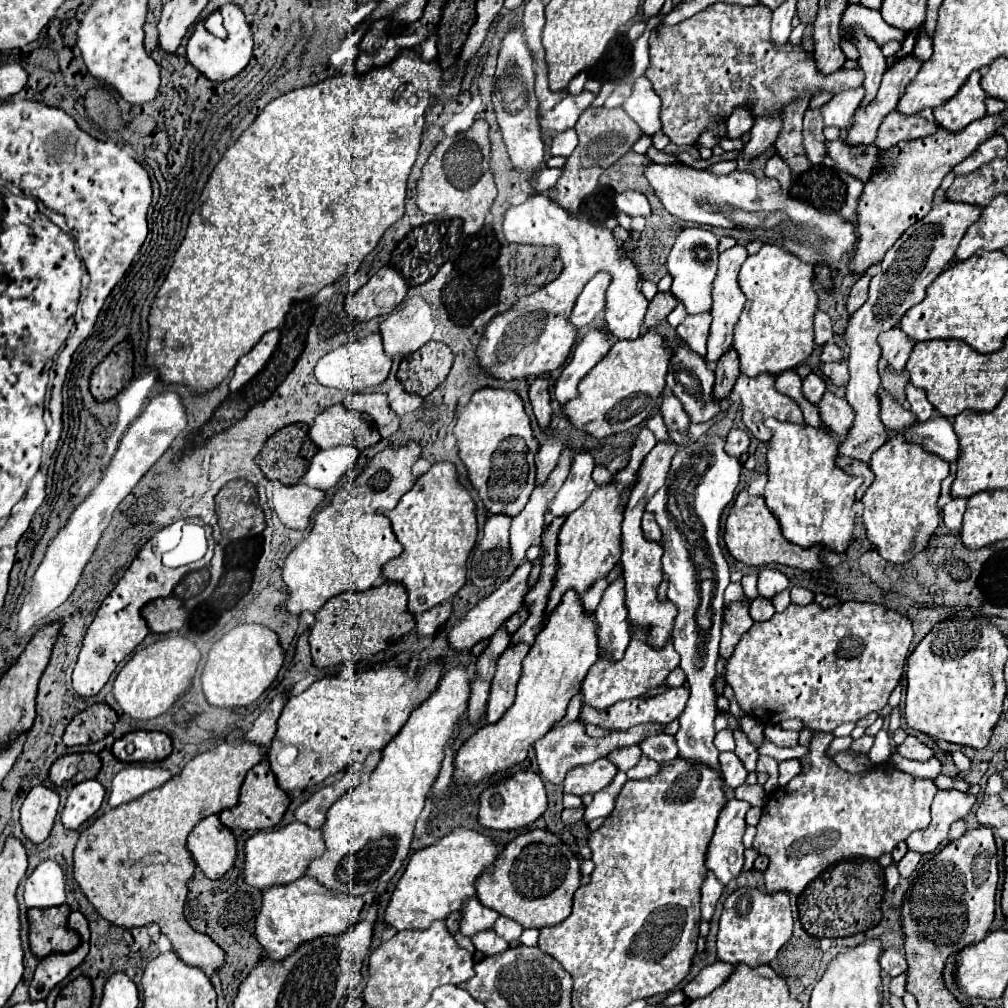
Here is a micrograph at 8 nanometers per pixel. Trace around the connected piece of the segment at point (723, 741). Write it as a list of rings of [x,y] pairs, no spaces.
[[[726,728],[726,730],[718,732],[716,738],[714,738],[714,746],[716,746],[720,752],[724,752],[724,750],[734,750],[734,736],[732,736],[732,730]]]

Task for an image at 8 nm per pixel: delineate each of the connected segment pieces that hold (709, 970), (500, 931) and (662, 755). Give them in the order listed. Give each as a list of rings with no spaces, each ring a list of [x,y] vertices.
[[[716,962],[716,964],[704,966],[704,968],[700,970],[700,974],[682,988],[682,992],[686,994],[688,1000],[706,996],[706,994],[710,994],[710,990],[718,988],[718,986],[722,984],[722,980],[726,980],[726,976],[730,974],[732,968],[734,968],[734,966],[724,964],[724,962]]]
[[[498,916],[498,920],[494,922],[492,928],[494,928],[494,932],[496,932],[498,936],[502,936],[506,942],[518,940],[520,934],[522,934],[522,926],[520,926],[518,922],[506,918],[506,916]]]
[[[658,734],[658,736],[648,736],[642,744],[640,744],[644,756],[656,760],[656,762],[664,762],[664,760],[674,760],[678,756],[678,748],[676,748],[676,740],[674,736],[666,736],[666,734]]]

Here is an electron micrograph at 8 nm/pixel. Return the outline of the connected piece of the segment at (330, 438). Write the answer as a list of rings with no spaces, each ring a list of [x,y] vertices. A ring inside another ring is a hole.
[[[336,404],[320,412],[310,428],[310,438],[318,448],[334,448],[340,444],[352,444],[358,450],[380,442],[380,434],[368,416],[346,410],[344,404]]]

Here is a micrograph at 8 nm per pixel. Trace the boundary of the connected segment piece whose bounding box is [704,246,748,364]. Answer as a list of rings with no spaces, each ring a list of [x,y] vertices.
[[[732,246],[730,250],[720,254],[720,266],[718,266],[718,276],[716,276],[716,284],[712,290],[712,326],[710,326],[710,336],[708,336],[708,354],[706,354],[706,364],[714,364],[720,360],[722,354],[726,354],[732,348],[734,342],[734,326],[740,318],[740,312],[744,310],[746,304],[746,296],[742,294],[742,290],[738,288],[738,272],[740,266],[744,264],[744,260],[748,258],[748,252],[744,246]]]

